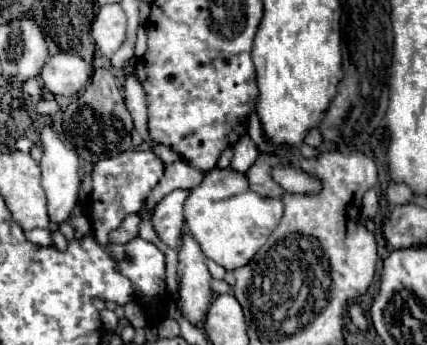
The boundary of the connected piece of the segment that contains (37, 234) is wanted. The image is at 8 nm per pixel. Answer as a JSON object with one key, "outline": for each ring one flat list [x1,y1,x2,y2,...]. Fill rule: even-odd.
{"outline":[[32,229,32,231,26,233,26,239,36,243,36,245,44,245,44,247,53,245,51,231,46,231,46,229]]}

